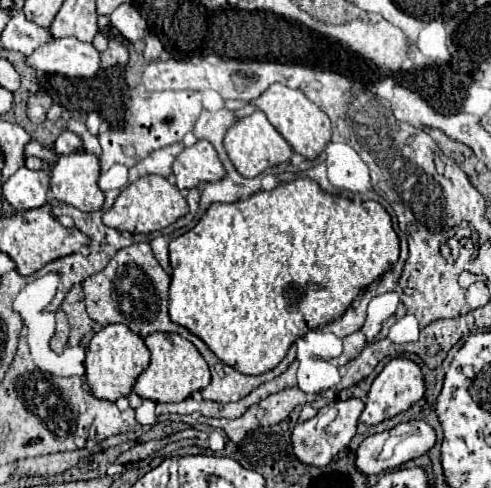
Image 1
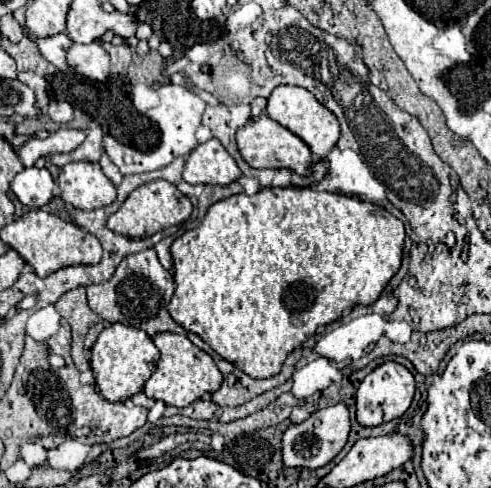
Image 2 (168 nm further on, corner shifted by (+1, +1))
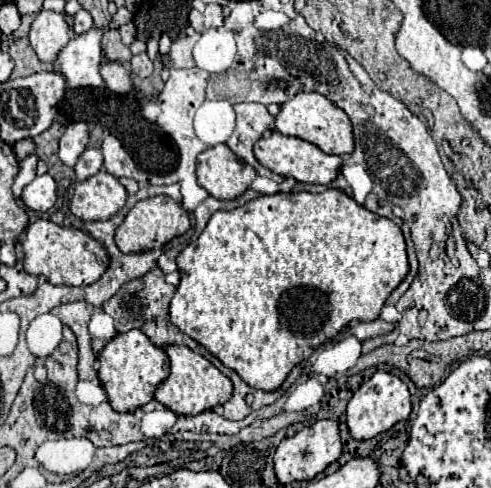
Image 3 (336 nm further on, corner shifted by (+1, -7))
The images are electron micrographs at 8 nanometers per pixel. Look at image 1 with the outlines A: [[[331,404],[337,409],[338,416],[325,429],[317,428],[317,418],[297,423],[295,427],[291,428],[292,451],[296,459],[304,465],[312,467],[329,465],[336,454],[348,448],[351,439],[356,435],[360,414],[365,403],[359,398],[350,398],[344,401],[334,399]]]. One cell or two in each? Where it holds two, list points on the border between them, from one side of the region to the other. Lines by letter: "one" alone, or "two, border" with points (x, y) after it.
A: one

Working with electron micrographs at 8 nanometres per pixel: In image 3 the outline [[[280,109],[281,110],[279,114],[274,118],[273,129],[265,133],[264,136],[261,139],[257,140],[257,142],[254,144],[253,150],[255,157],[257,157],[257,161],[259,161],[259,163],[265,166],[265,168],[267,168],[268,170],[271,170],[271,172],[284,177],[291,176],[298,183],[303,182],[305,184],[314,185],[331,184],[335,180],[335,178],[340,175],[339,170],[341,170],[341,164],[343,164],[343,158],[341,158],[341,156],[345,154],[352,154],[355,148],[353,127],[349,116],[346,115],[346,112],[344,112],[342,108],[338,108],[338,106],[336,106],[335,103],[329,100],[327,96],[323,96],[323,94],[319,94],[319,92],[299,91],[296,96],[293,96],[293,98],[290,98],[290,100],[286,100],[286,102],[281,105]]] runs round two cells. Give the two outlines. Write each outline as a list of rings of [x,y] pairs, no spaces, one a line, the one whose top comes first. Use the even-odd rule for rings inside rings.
[[[299,91],[296,96],[286,100],[281,105],[280,112],[277,117],[274,118],[274,129],[277,132],[285,136],[293,136],[294,138],[301,138],[301,140],[307,140],[311,144],[315,144],[318,148],[321,148],[326,154],[336,154],[337,156],[343,156],[345,154],[352,154],[355,148],[354,133],[352,122],[346,112],[342,108],[338,108],[327,96],[319,94],[319,92]]]
[[[272,129],[257,140],[253,147],[257,161],[275,174],[292,177],[298,183],[328,185],[340,175],[343,158],[336,154],[326,154],[321,148],[293,136],[285,136],[276,129]]]

